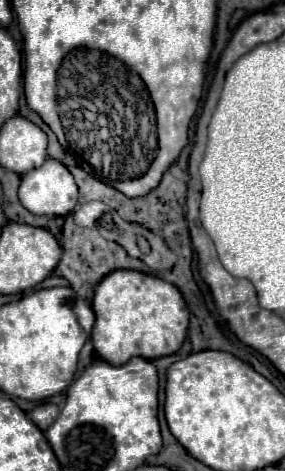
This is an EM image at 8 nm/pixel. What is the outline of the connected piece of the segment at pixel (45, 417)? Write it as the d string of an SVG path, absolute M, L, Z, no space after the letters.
M47 402L47 404L35 406L35 408L29 412L29 418L31 418L33 422L37 422L37 426L41 426L41 430L45 432L45 430L55 422L57 414L59 414L59 408L57 408L55 404Z

